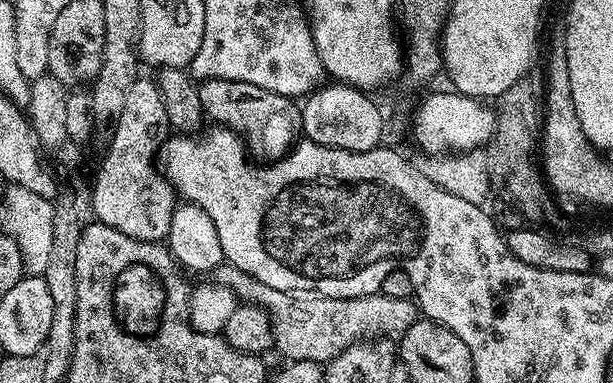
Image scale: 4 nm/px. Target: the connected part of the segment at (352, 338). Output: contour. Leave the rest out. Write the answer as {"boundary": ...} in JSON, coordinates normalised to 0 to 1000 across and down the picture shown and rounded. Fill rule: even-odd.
{"boundary":[[[372,695],[367,710],[356,721],[357,739],[372,744],[393,786],[423,796],[444,833],[444,883],[449,916],[457,916],[465,943],[498,940],[524,956],[533,953],[558,914],[574,898],[586,898],[595,883],[639,883],[657,872],[682,833],[682,796],[677,781],[643,778],[625,768],[610,773],[586,773],[584,778],[538,778],[519,768],[512,757],[447,757],[427,736],[421,736],[408,715]]]}

